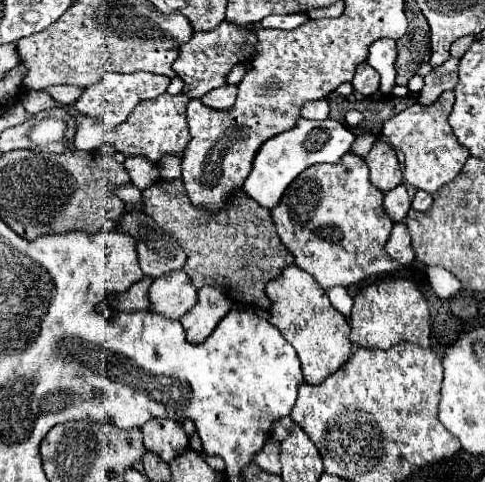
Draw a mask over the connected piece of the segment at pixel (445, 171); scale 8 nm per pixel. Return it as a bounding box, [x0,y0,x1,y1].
[381,91,469,193]

